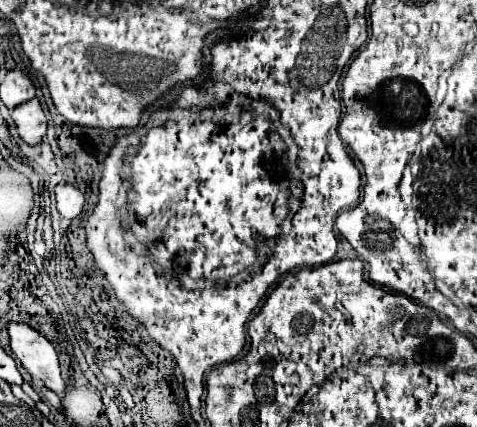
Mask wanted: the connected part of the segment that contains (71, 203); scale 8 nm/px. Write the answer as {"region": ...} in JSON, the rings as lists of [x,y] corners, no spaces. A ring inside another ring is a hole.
{"region":[[[59,183],[55,187],[55,201],[57,201],[57,211],[61,213],[61,217],[75,219],[81,213],[85,199],[77,187],[69,183]]]}

